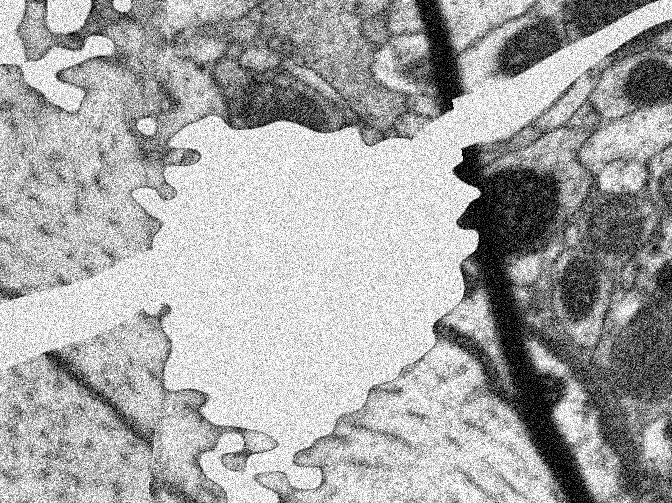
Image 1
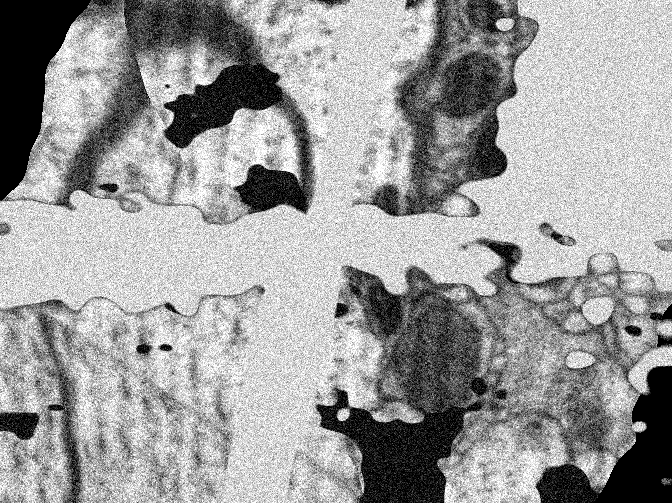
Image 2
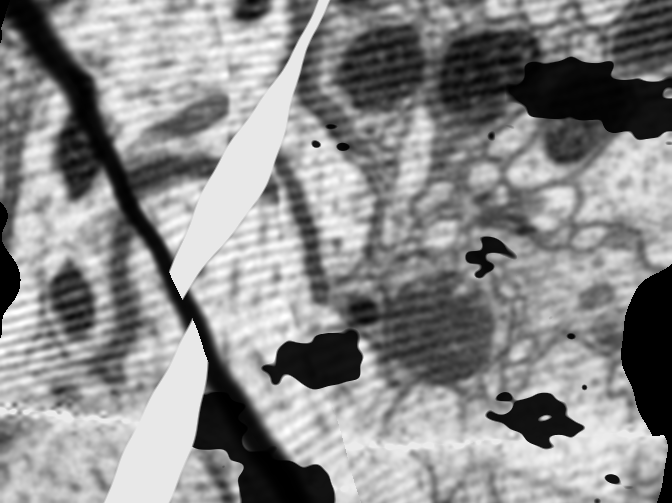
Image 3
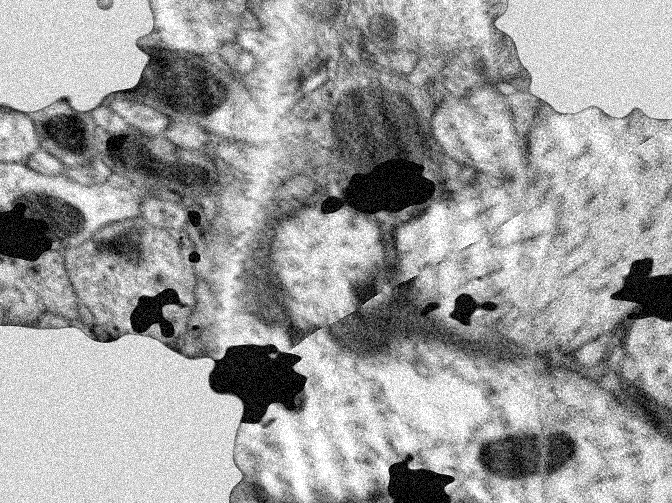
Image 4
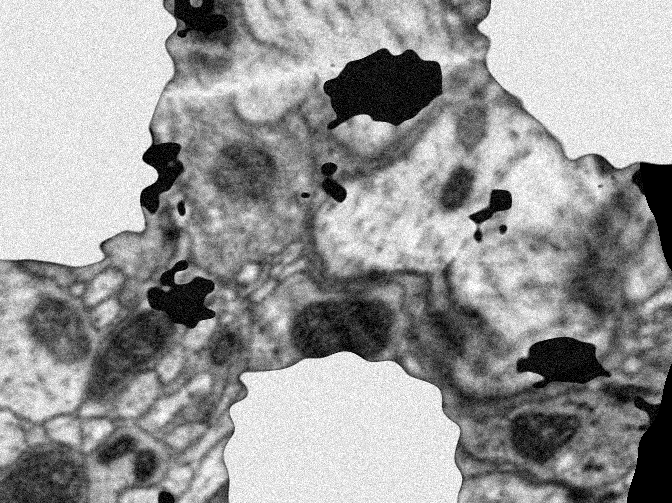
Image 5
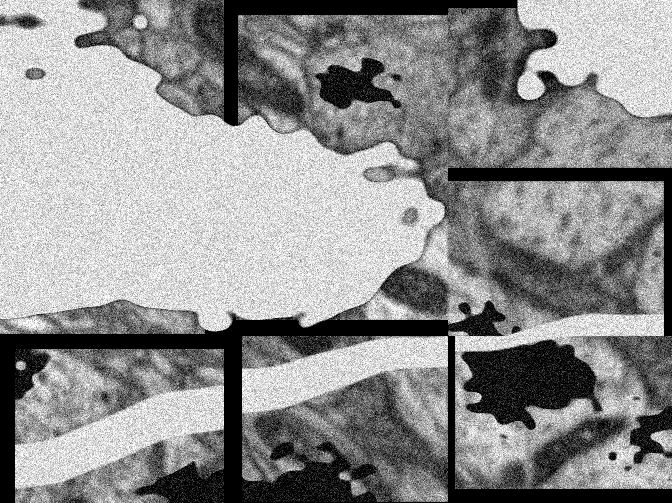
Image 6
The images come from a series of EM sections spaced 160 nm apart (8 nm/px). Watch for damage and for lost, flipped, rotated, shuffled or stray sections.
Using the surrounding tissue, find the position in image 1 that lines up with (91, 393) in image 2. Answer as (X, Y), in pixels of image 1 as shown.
(125, 374)

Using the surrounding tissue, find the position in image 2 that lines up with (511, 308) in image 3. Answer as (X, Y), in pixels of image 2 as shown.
(502, 356)

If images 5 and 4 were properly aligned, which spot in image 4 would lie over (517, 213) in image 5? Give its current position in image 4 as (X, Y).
(408, 376)

